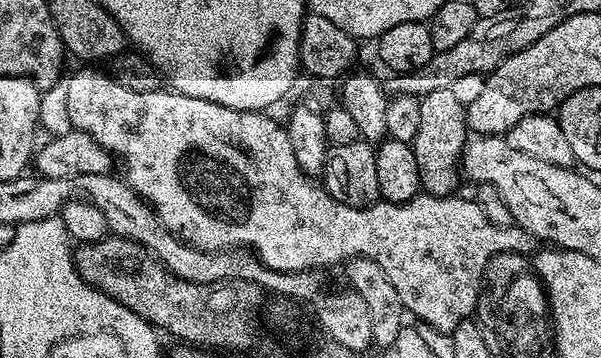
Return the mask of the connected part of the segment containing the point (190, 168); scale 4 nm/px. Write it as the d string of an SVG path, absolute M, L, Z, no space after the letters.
M81 68L78 74L73 74L64 83L65 86L65 114L69 117L68 125L74 130L87 132L95 141L108 150L118 163L125 165L123 179L127 185L145 199L154 210L157 211L157 218L166 226L172 234L177 235L182 242L188 242L196 250L212 250L220 252L222 250L231 250L234 248L244 248L254 254L261 263L267 268L278 270L279 272L299 272L308 270L317 272L320 266L337 266L348 263L350 258L366 258L375 260L383 272L387 272L387 280L391 280L391 288L399 292L399 300L406 311L414 314L413 318L418 322L426 322L440 330L442 334L452 335L453 330L460 322L466 321L477 309L477 297L481 294L481 287L485 277L485 266L489 259L497 254L523 254L532 255L535 250L535 239L533 235L528 234L522 226L496 226L487 220L481 205L476 200L469 202L465 198L450 196L447 198L436 198L424 192L417 194L411 200L406 202L386 202L379 200L370 206L363 208L351 208L347 204L339 204L326 192L324 185L318 184L314 179L309 178L299 168L295 162L295 152L291 152L291 140L287 140L287 132L284 125L265 112L255 110L232 110L226 106L215 104L211 100L199 100L186 94L179 94L169 88L162 88L155 92L131 92L131 88L123 88L113 79L112 73L105 74L101 68Z

